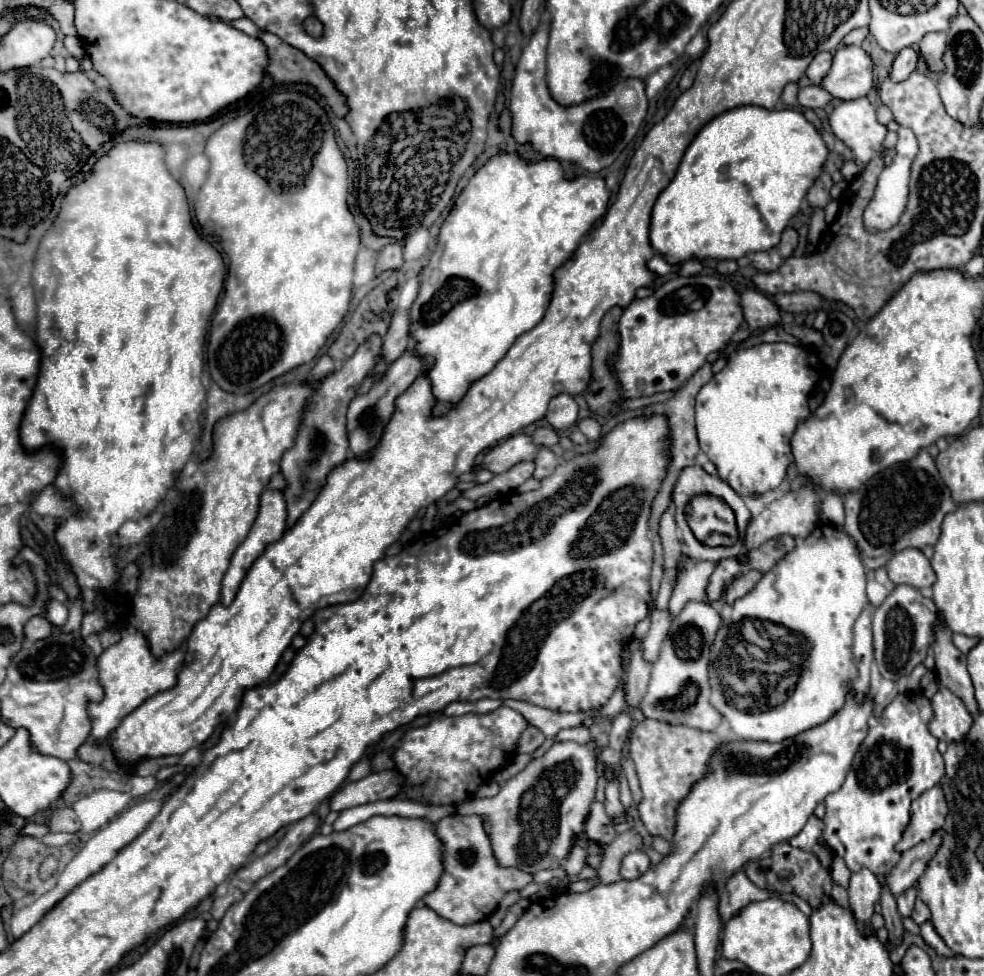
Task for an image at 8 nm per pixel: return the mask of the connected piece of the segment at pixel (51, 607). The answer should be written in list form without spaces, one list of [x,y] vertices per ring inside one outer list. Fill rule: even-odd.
[[[53,599],[53,601],[47,601],[45,605],[47,605],[47,607],[45,607],[45,609],[47,609],[47,615],[43,613],[43,617],[45,617],[49,623],[53,623],[53,625],[63,625],[63,623],[67,621],[67,613],[69,613],[69,611],[67,611],[67,607],[65,607],[63,603],[59,603],[59,601]]]

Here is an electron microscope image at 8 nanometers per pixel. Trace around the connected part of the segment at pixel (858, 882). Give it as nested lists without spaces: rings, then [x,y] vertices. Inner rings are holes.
[[[863,869],[851,875],[849,903],[851,903],[851,913],[855,915],[857,927],[863,935],[873,935],[871,915],[873,915],[873,905],[879,899],[881,899],[881,883],[871,871]]]

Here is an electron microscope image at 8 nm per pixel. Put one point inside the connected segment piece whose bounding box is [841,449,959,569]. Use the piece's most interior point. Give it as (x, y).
(904, 506)

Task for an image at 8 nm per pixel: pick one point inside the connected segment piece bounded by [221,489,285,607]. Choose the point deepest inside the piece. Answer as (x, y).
(268, 527)

